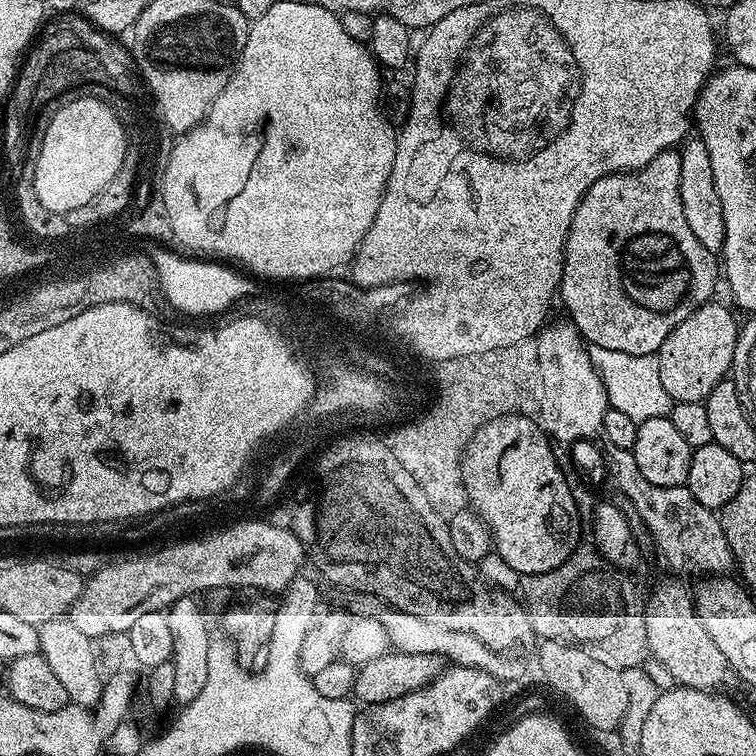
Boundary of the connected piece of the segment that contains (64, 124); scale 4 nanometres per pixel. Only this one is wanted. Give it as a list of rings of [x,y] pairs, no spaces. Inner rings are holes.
[[[79,96],[76,102],[62,104],[46,123],[45,137],[40,140],[41,154],[38,155],[37,169],[34,170],[33,190],[38,202],[47,210],[66,214],[70,210],[78,210],[78,206],[90,202],[118,174],[122,166],[124,139],[122,126],[114,114],[111,104],[105,104],[94,98]]]

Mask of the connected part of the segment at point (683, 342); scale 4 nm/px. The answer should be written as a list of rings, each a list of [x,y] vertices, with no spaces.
[[[716,303],[698,306],[690,318],[678,322],[678,326],[666,334],[666,342],[662,342],[659,352],[655,353],[662,386],[673,402],[704,403],[710,390],[714,390],[714,386],[718,386],[718,382],[726,379],[732,371],[740,324],[732,317],[731,307],[728,309],[726,305]]]

